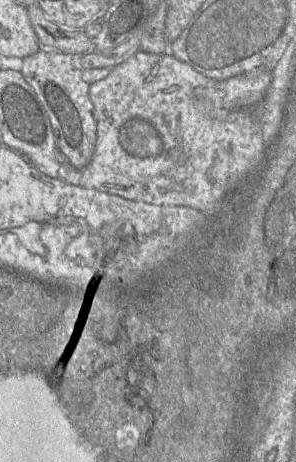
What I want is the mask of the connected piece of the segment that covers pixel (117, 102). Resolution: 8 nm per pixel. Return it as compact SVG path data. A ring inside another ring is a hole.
M138 51L131 57L129 57L124 63L115 66L112 68L112 71L110 74L101 80L98 80L92 84L90 84L89 88L89 97L91 99L91 102L94 106L95 109L95 120L97 124L97 138L96 138L96 145L95 145L95 151L93 154L93 157L91 159L91 162L84 168L76 168L74 167L65 157L64 155L60 152L60 168L59 168L59 176L58 178L63 180L66 183L80 186L83 188L92 188L96 189L102 192L106 192L109 194L117 195L125 199L129 200L136 200L136 201L142 201L146 202L149 204L155 204L155 205L169 205L169 206L186 206L190 208L194 208L205 215L212 216L213 214L218 213L224 206L227 198L229 195L237 189L237 187L246 179L248 179L249 176L251 176L256 168L259 167L259 165L264 161L266 155L268 154L268 147L270 144L265 144L263 140L263 135L262 135L262 125L260 122L260 103L258 105L255 105L253 107L248 107L248 108L241 108L241 109L236 109L232 111L227 111L223 108L220 107L215 107L214 104L209 100L209 98L202 98L202 87L205 87L206 85L209 84L209 81L221 81L217 79L212 79L209 78L200 72L196 71L194 68L192 68L189 64L177 60L171 53L166 53L162 55L158 54L152 54L152 53L146 53L144 51Z

